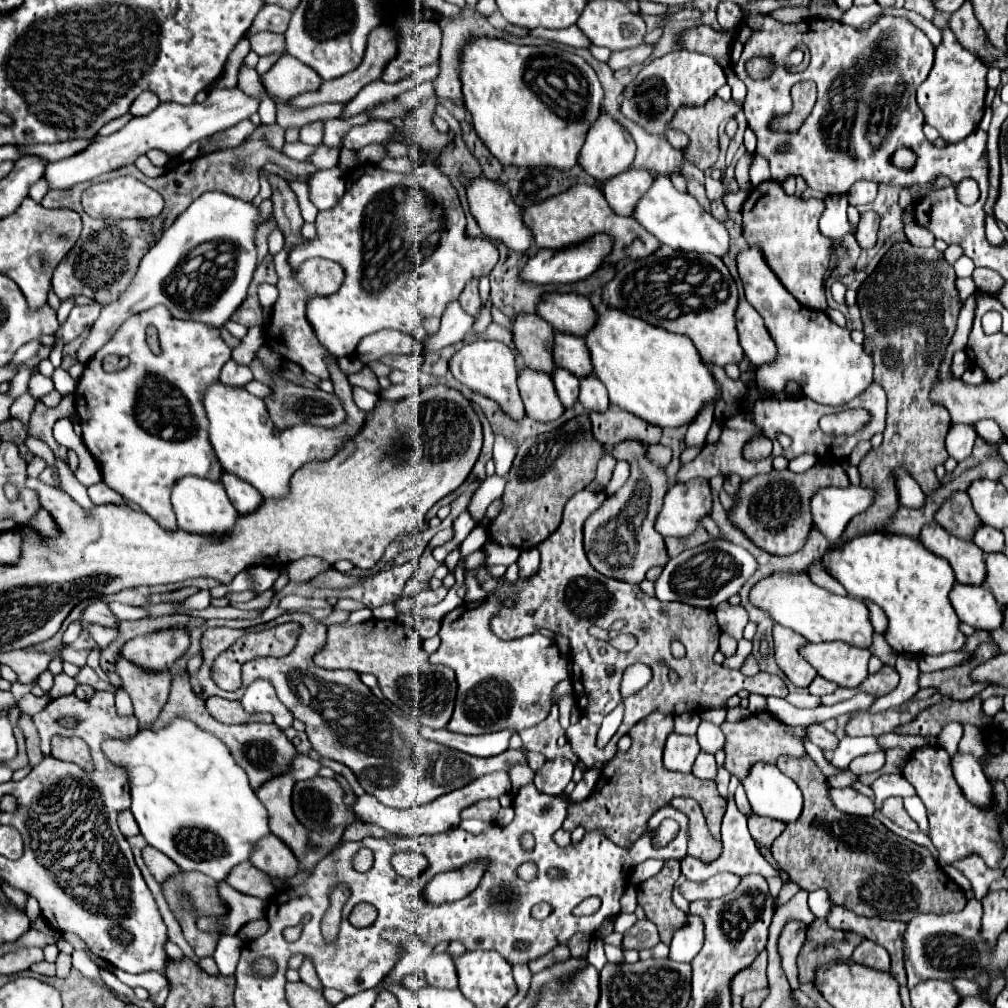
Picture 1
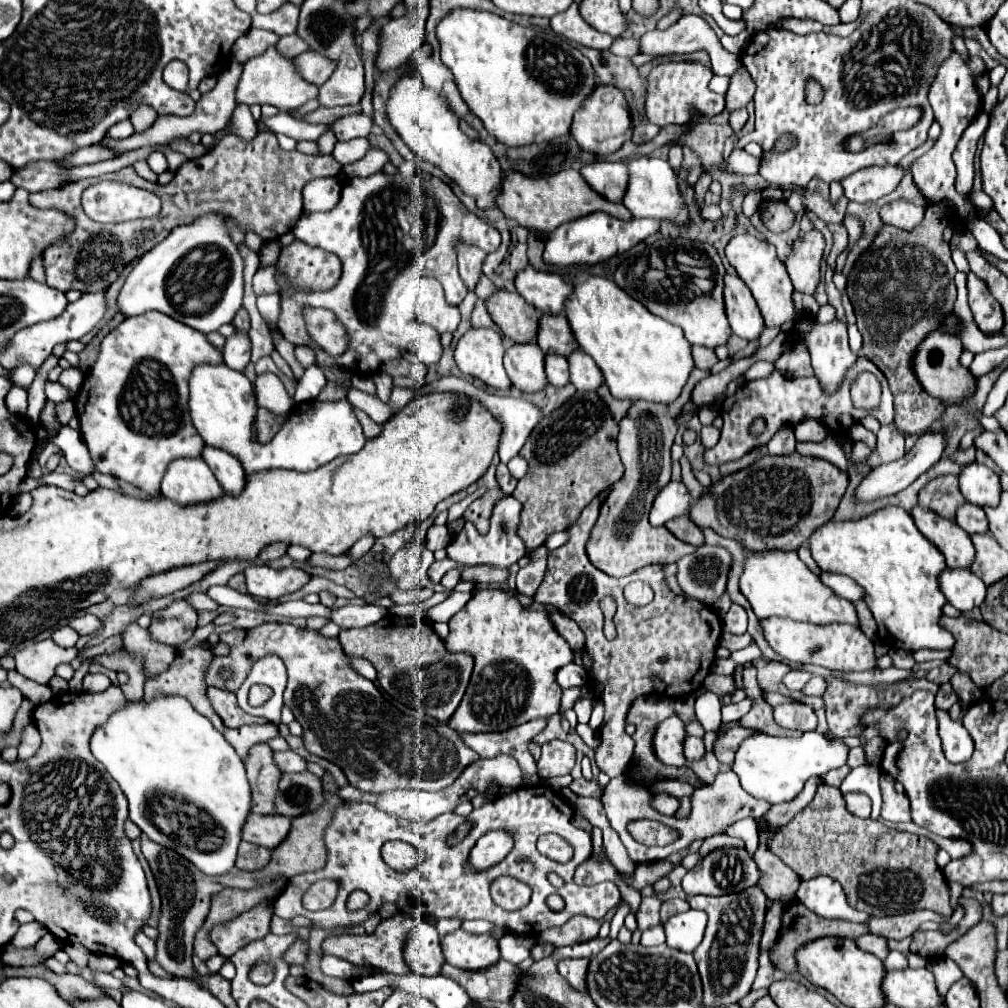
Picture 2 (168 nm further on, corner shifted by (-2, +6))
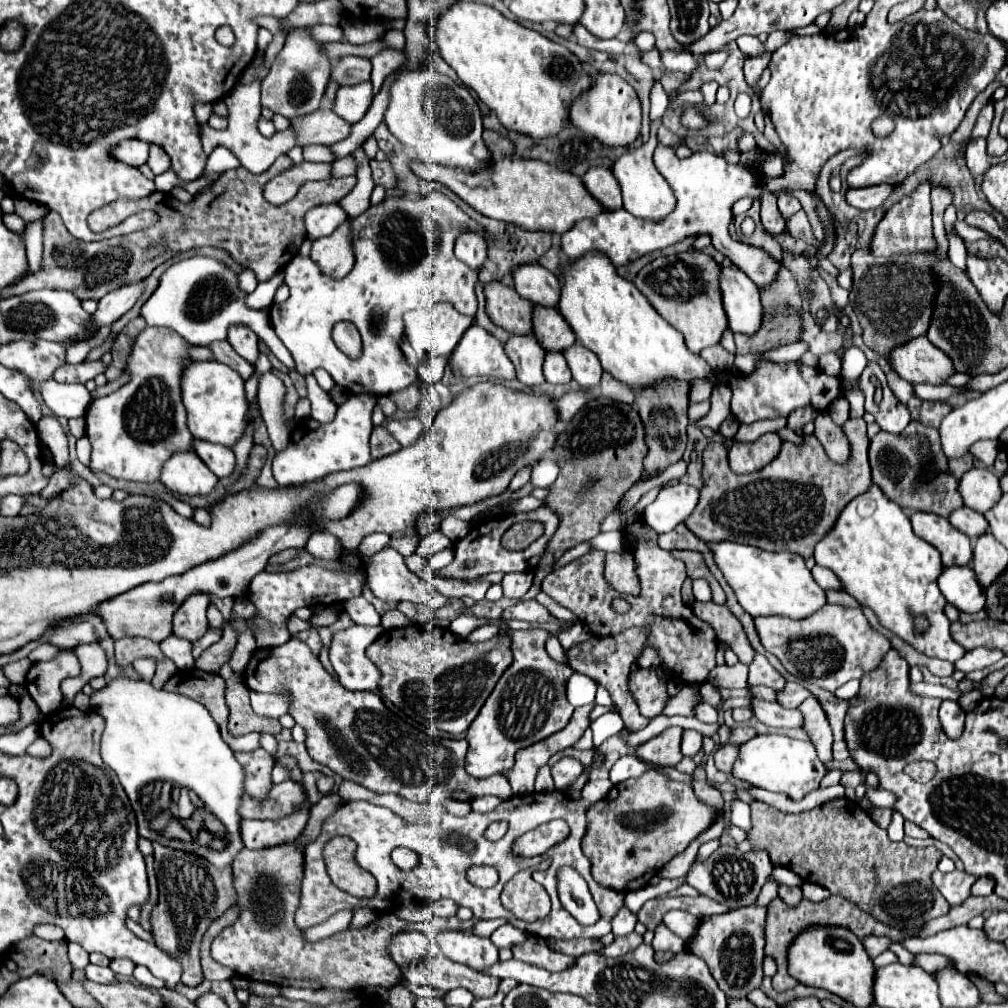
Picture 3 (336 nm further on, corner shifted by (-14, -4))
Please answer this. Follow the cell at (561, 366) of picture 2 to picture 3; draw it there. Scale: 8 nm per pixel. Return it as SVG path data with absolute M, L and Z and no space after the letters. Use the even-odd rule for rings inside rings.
M545 352L543 360L543 376L551 384L565 384L571 380L569 366L561 352Z

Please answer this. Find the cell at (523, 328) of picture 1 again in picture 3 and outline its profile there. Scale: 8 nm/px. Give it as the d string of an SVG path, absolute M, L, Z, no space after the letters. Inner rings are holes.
M493 280L483 286L487 316L511 334L531 334L533 304L521 298L511 286Z

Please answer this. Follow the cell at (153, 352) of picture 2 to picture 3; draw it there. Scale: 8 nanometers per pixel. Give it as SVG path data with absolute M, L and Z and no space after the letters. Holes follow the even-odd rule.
M145 328L137 336L125 368L131 374L131 382L127 382L117 392L105 398L93 400L85 414L87 438L93 446L91 466L89 466L93 472L107 472L113 478L151 484L159 480L159 466L163 466L163 462L171 458L171 454L181 450L191 450L193 438L191 438L191 432L187 430L187 416L183 410L183 402L179 400L179 382L181 382L183 368L189 364L189 358L187 358L189 346L191 344L183 342L173 330Z

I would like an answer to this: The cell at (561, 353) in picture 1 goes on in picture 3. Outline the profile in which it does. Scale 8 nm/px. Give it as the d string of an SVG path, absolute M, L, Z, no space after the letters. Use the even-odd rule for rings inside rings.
M533 308L533 334L537 342L543 346L543 350L561 352L563 348L575 344L575 334L561 318L557 308Z

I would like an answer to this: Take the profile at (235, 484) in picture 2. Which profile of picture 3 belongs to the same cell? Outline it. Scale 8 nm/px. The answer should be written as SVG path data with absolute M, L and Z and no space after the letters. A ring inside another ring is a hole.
M193 440L193 450L211 468L211 472L217 478L229 476L233 472L235 456L233 456L231 448L219 446L219 444L211 444L211 442L203 442L203 440Z

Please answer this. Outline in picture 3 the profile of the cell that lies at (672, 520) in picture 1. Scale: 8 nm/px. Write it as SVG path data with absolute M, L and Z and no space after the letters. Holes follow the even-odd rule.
M665 484L657 498L643 510L643 522L655 532L671 532L697 506L699 490L689 484Z

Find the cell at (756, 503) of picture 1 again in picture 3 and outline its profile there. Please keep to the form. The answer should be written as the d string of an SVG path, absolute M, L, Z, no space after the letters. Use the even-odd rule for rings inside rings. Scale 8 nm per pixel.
M849 418L843 424L843 432L851 446L851 456L845 464L837 464L829 460L825 454L821 442L811 434L803 434L803 444L791 444L783 442L779 454L767 464L767 468L751 472L751 474L733 474L727 462L727 446L723 442L711 442L703 450L703 488L701 498L691 516L685 520L685 526L703 542L721 542L731 540L739 544L751 544L763 550L771 552L795 552L803 558L813 556L813 548L827 534L831 526L835 526L837 516L841 510L859 494L867 492L871 486L871 468L867 460L867 448L869 448L869 436L867 436L867 424L863 418Z

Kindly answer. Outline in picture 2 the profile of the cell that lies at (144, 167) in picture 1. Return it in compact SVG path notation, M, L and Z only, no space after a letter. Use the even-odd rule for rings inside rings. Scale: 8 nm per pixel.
M139 160L139 162L135 162L133 164L133 168L135 168L135 172L141 176L141 178L145 178L145 180L151 180L151 182L155 182L157 180L157 174L149 168L149 164L145 162L145 160Z

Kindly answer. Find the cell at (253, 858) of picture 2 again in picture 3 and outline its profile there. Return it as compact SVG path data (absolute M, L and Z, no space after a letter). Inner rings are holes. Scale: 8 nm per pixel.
M293 840L289 844L281 844L281 846L261 848L261 850L243 848L233 860L233 882L235 882L235 890L237 890L235 906L239 908L239 918L213 940L213 944L211 944L213 960L231 968L235 974L239 974L247 980L267 982L267 984L281 984L281 986L303 984L303 988L313 988L313 990L327 988L327 986L339 986L339 988L387 986L387 988L393 988L401 980L401 970L387 954L389 938L393 938L397 932L413 930L413 928L417 928L419 932L429 932L429 930L437 932L437 930L451 930L451 928L471 930L479 922L479 918L459 920L457 916L453 916L453 918L433 918L427 924L413 926L405 920L399 920L393 912L387 912L363 928L347 928L329 938L309 942L303 938L303 930L293 920L295 912L299 908L301 880L303 880L303 848L299 846L297 840Z

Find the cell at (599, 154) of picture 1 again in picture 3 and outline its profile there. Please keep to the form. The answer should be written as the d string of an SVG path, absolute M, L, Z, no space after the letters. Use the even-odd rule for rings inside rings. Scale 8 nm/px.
M597 74L591 78L591 86L573 100L569 108L569 120L585 134L599 138L603 144L627 146L639 136L641 104L633 86L623 82L623 78L617 74Z

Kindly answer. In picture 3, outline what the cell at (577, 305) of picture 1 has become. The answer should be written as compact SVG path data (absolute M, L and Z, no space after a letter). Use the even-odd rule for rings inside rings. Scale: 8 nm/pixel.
M525 264L525 266L515 266L513 272L513 282L515 290L519 296L529 300L531 304L541 304L541 306L557 306L561 282L553 272L543 268L541 264Z

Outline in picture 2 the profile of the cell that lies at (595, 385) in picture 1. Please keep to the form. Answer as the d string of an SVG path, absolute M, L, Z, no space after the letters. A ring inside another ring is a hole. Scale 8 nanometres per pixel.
M583 350L573 352L567 360L569 360L571 384L579 392L595 392L603 384L603 374L601 374L599 366Z

